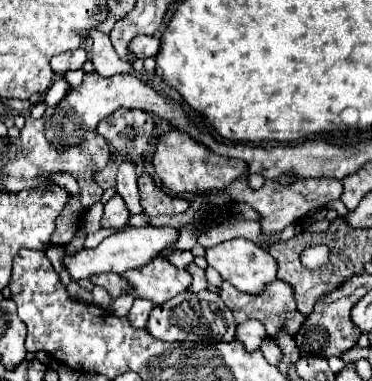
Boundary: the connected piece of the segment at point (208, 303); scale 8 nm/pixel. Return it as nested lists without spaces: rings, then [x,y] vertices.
[[[183,291],[169,299],[163,305],[157,305],[147,323],[147,331],[161,341],[233,341],[237,323],[233,313],[225,307],[213,291],[199,291],[197,295],[191,291]]]

